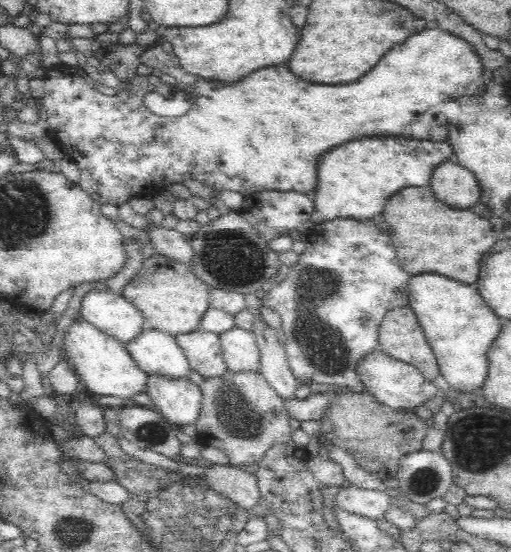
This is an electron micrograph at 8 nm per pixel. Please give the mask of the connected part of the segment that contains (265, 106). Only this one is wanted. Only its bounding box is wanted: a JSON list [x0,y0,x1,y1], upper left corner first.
[38,28,489,206]

